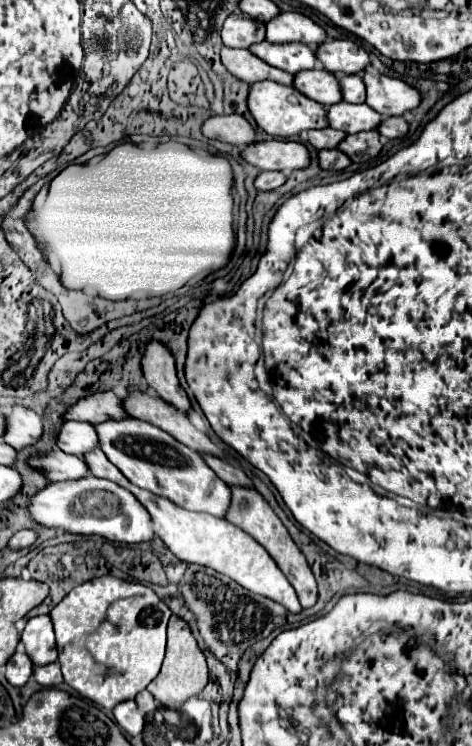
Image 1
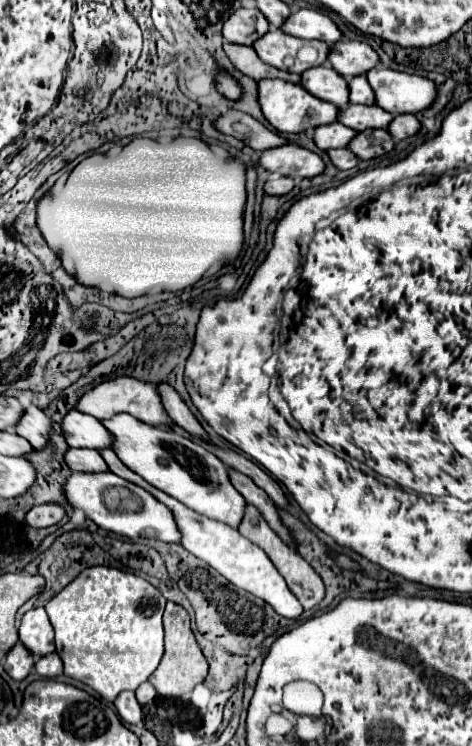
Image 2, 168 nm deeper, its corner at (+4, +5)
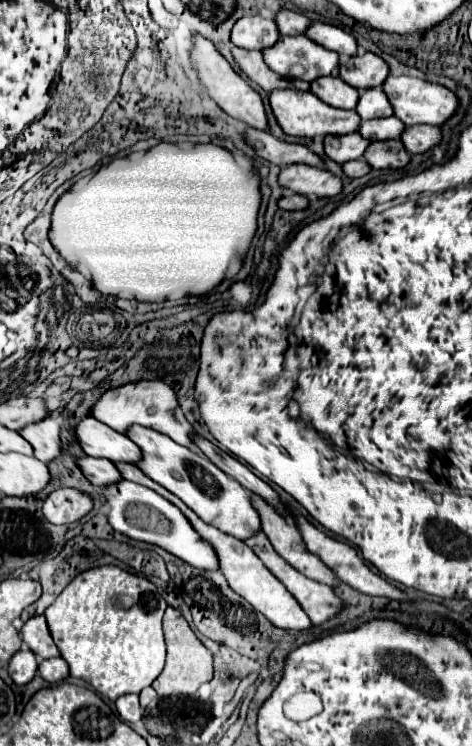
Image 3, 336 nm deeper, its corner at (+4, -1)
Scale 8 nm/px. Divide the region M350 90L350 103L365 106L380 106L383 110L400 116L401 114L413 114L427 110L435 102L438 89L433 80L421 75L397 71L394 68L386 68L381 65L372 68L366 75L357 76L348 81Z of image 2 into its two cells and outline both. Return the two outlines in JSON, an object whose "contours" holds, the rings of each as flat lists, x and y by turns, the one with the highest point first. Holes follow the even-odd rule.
{"contours":[[[381,65,366,73,367,81,374,90,376,106,400,116,427,110,435,102,438,89,433,80,421,75,397,71]],[[366,75,350,79,348,85,350,90,350,103,365,106,376,105,374,90,369,85]]]}

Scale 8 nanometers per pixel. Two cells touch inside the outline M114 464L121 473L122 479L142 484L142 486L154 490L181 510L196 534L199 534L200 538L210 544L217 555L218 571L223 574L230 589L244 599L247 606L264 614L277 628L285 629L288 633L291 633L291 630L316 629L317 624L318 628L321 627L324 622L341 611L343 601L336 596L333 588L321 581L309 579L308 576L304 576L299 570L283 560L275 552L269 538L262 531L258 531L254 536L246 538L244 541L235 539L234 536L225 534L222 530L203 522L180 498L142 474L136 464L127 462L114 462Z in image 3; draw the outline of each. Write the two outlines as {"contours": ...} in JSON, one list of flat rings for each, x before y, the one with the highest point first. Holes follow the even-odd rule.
{"contours":[[[114,462,114,464,117,467,117,470,119,470,119,473,121,473,122,479,142,484,142,486,154,490,157,494,160,494,160,496,163,496,168,502,171,502,171,504,177,506,177,508,181,510,181,513,185,515,185,518,187,518,189,523,191,523,191,526,193,526,196,534,199,534,200,538,210,544,215,555,217,555,218,571,223,574,223,577,227,583,229,583,230,589,244,599,247,606,261,612,261,614,264,614,274,626,285,629,288,633,291,633,291,630,313,628,309,616,305,614,299,602,295,600,291,592,289,592,289,590,275,578,269,569,266,568,265,564,261,562,261,559,255,555,253,550,245,545,245,541,235,539,234,536,225,534,222,530,203,522,203,520,201,520,191,508,186,506,180,498,174,496,171,492,163,488,163,486,157,485,152,479,146,477,145,474,142,474,142,471,136,464,127,462]],[[258,531,254,536,246,538,244,541,245,545,253,550,255,555,261,559,261,562,265,564,266,568,268,568,275,578,277,578,277,580,279,580,279,582,281,582,281,584,291,592,295,600,299,602,305,614,309,616,313,628,316,629,317,624,318,628,321,627,324,622,331,619,336,613,341,611,343,601,336,596,333,588,327,586,327,584,323,584,321,581,309,579,308,576,304,576,299,572,299,570,293,568,291,564,283,560,283,558,275,552,275,548,273,548,273,545,265,533]]]}

